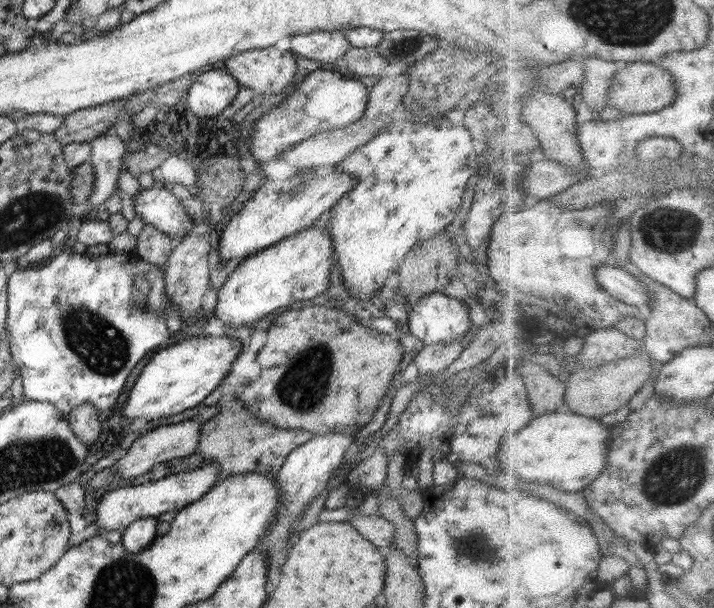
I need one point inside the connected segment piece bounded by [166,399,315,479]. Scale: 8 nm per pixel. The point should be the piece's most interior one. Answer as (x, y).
(235, 438)

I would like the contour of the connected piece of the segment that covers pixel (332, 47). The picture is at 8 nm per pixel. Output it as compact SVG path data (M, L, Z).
M315 31L294 36L290 42L290 52L294 56L322 62L323 66L338 62L352 48L342 31Z

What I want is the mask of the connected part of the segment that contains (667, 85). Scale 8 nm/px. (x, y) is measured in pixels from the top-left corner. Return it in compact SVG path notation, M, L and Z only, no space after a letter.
M633 62L622 69L613 81L613 93L610 94L610 107L615 107L623 114L647 115L660 112L666 106L672 106L678 98L677 79L673 72L653 62Z

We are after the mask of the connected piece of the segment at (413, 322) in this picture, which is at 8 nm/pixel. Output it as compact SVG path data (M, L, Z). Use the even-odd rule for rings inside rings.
M434 292L408 307L406 326L428 347L454 341L472 327L472 322L466 304L445 293Z

